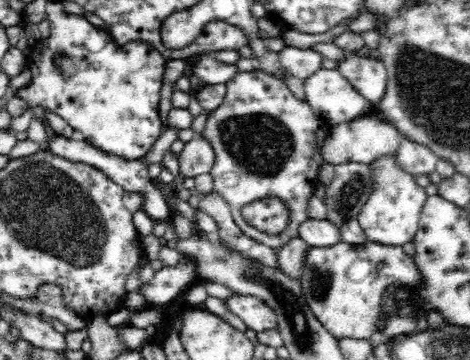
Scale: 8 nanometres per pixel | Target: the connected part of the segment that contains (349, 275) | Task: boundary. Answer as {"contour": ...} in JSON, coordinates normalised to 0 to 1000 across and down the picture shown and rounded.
{"contour":[[[781,667],[772,683],[747,683],[736,672],[704,689],[657,683],[640,794],[647,831],[655,839],[672,886],[715,942],[753,939],[785,947],[794,922],[802,917],[802,894],[811,889],[811,822],[819,800],[830,789],[896,800],[904,783],[902,764],[881,728],[881,717],[860,703],[855,686],[811,683]]]}

